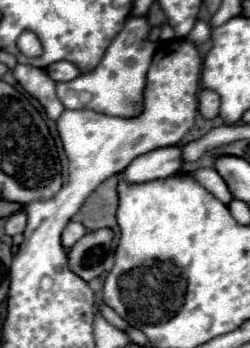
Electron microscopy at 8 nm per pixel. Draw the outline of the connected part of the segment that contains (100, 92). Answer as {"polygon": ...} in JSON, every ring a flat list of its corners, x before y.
{"polygon":[[129,17,129,23,107,47,101,63,91,73,83,73,73,81,57,83,57,97,65,109,93,109,113,117,137,117,143,113,143,91,147,85,147,69,151,65,157,43,149,43,149,23,145,17]]}

